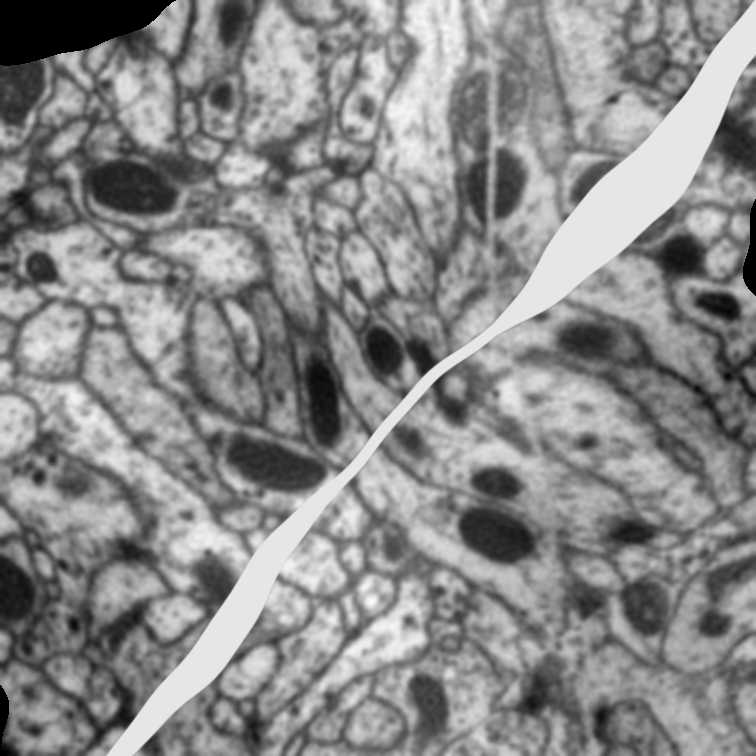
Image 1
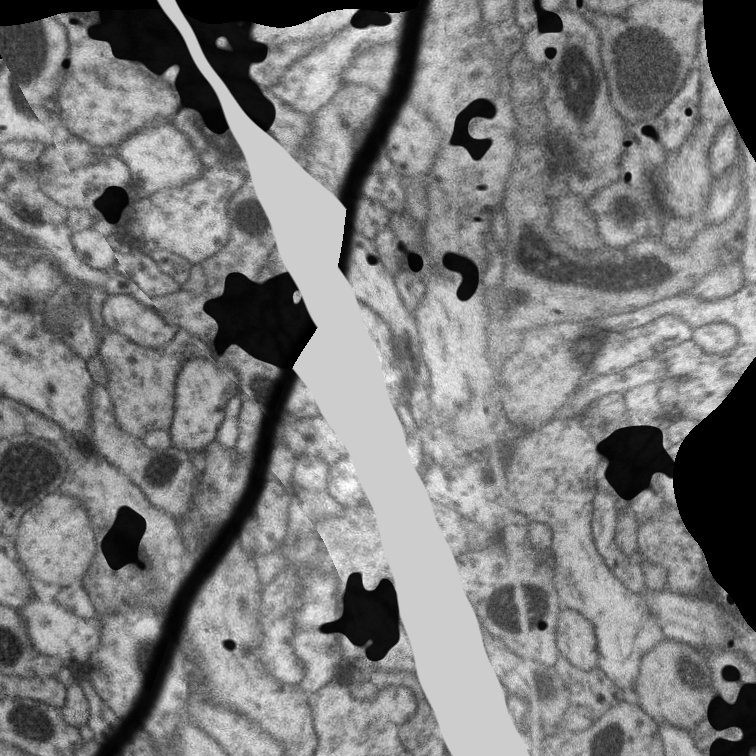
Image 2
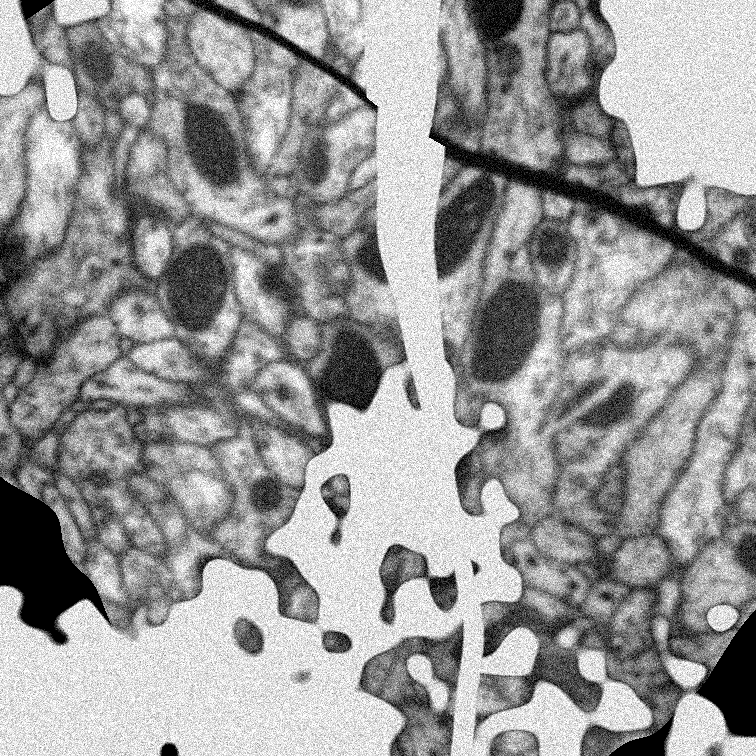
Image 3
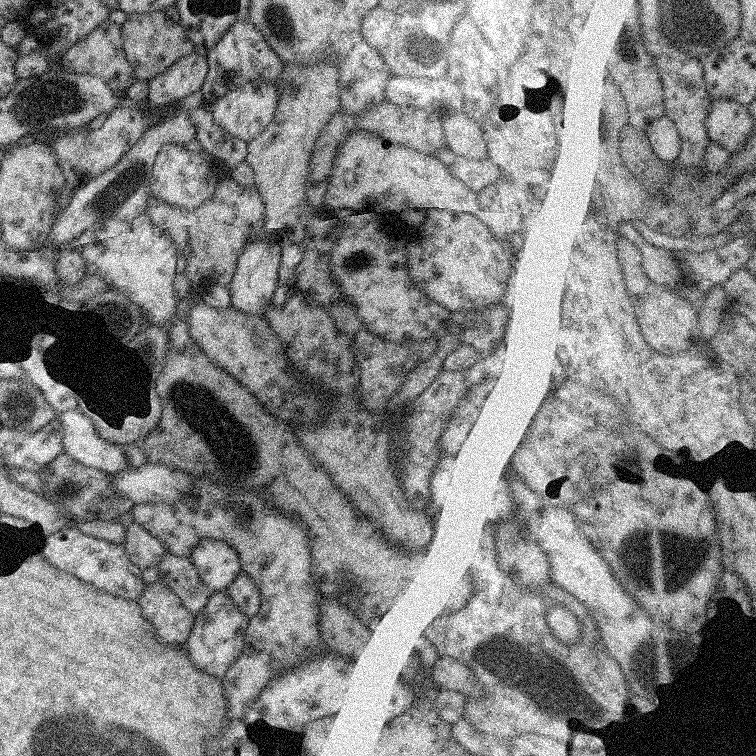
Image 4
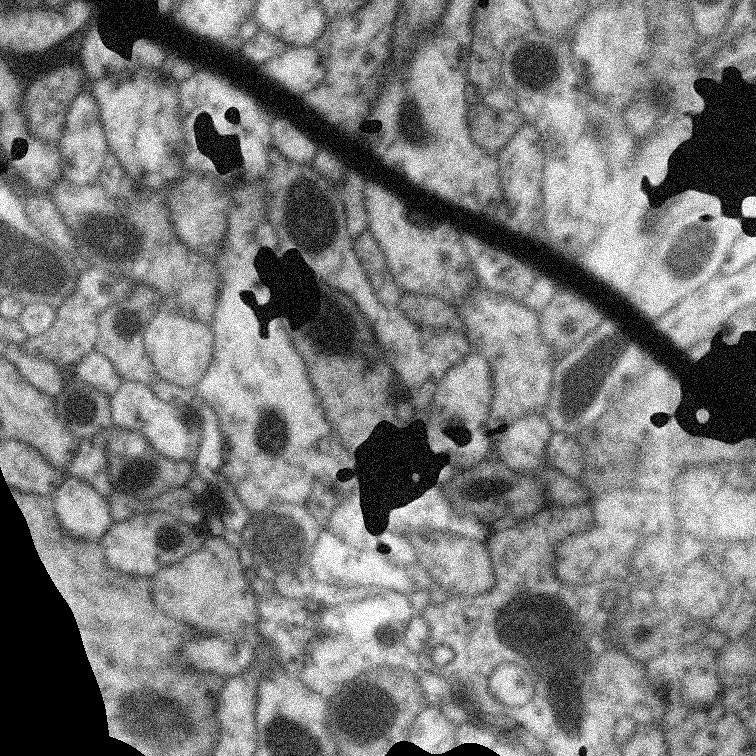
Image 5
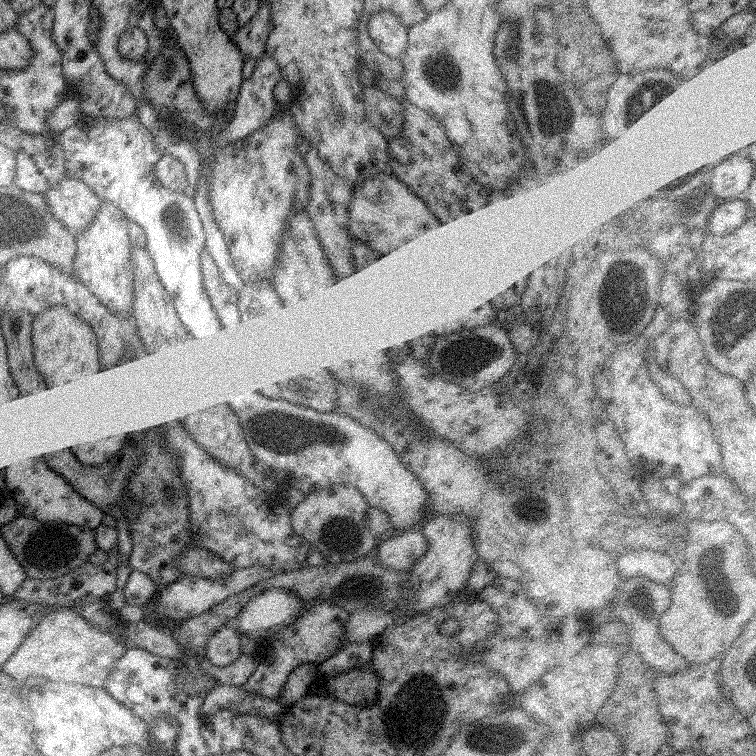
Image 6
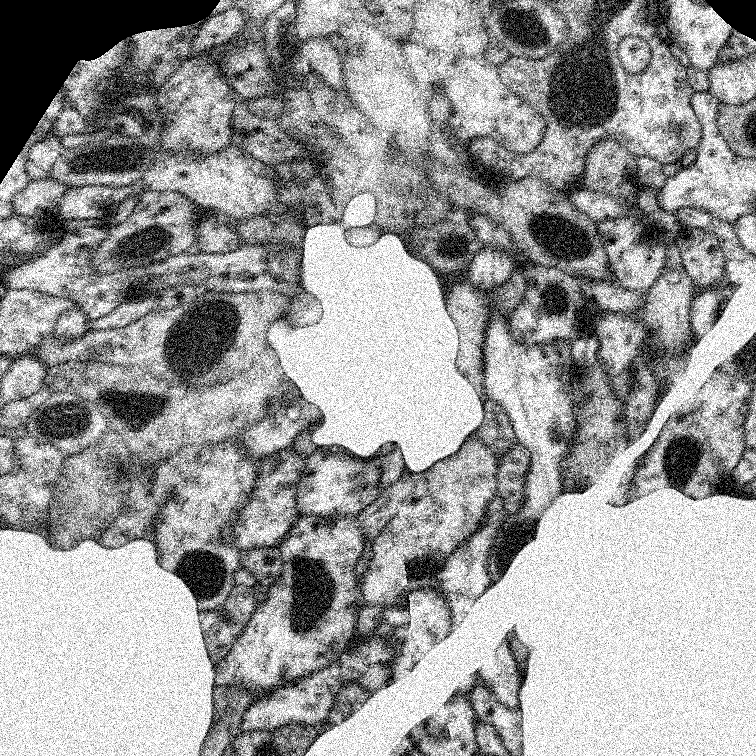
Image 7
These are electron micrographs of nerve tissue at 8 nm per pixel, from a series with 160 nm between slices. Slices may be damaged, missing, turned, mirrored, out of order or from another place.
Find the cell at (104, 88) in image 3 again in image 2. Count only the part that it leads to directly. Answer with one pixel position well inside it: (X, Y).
(3, 642)

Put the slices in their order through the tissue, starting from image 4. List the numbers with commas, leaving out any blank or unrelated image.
4, 2, 5, 7, 6, 1, 3

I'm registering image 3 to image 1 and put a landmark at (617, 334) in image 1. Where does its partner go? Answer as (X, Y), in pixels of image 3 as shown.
(713, 387)

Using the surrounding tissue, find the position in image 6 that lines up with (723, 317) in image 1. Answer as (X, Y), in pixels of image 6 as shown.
(710, 259)

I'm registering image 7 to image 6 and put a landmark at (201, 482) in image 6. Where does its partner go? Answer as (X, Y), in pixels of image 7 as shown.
(650, 462)

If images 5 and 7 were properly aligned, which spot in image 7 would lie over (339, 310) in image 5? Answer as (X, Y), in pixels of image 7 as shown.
(557, 466)

